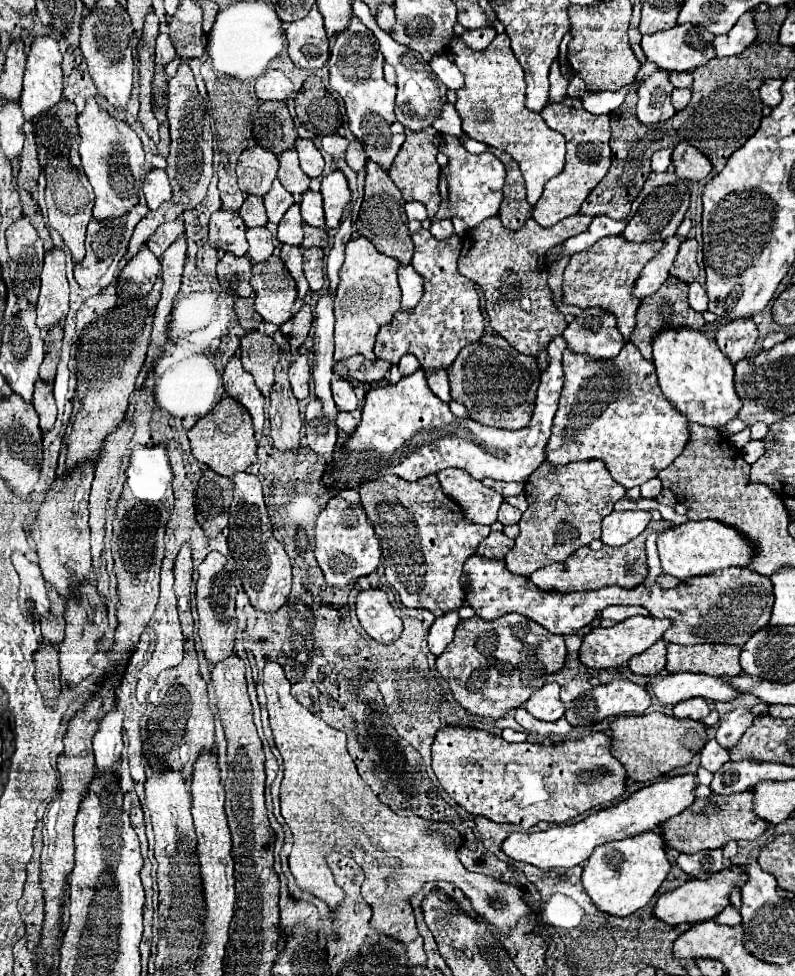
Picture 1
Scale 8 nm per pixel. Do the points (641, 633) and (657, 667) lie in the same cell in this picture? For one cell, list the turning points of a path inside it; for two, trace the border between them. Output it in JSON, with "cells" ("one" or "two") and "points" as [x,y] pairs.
{"cells":"two","points":[[627,664],[634,656],[642,654],[642,652],[648,650],[658,640],[663,639]]}

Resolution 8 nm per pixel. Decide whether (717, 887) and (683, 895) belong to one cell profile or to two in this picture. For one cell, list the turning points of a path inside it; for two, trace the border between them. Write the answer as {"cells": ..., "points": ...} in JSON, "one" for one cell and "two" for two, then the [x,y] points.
{"cells":"one","points":[[701,894]]}

